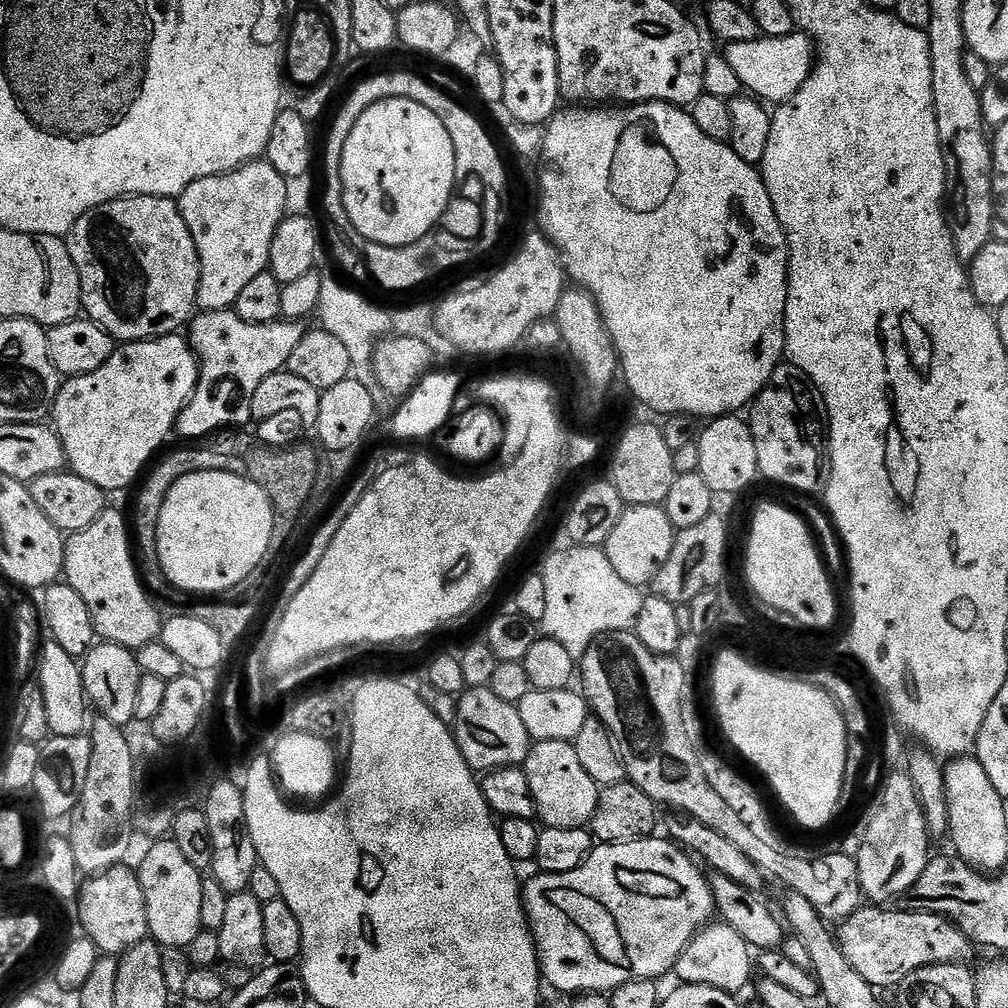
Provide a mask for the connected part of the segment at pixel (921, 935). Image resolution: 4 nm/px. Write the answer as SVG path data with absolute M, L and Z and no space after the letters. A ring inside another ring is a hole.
M862 906L850 918L839 921L836 941L842 954L862 978L877 990L895 989L914 970L931 964L963 964L971 961L974 945L946 916L933 912L891 912L888 906Z

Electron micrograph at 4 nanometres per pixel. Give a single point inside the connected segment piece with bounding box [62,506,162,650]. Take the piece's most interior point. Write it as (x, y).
(98, 563)

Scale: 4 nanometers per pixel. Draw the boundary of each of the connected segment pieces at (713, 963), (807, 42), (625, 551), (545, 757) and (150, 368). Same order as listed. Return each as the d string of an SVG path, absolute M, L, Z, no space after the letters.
M712 922L701 928L682 950L682 954L676 960L674 976L677 976L680 984L714 986L718 990L740 994L748 983L753 983L752 968L754 972L754 956L742 934L738 934L738 930L734 930L728 924Z
M797 30L782 38L761 36L759 40L750 42L734 42L723 49L722 55L726 58L726 62L730 62L730 70L734 70L734 74L738 74L741 89L747 90L755 99L765 105L779 106L785 104L790 98L794 98L794 94L798 94L798 90L802 90L802 82L806 82L806 78L812 72L814 45L809 36Z
M658 504L625 507L618 518L618 526L610 530L610 538L602 545L606 558L610 558L610 566L623 580L630 582L638 589L651 585L652 580L662 570L662 562L670 556L670 550L676 541L677 529L672 527L670 518L663 507Z
M537 740L522 767L526 782L530 782L530 794L536 803L536 816L543 827L583 828L591 825L592 815L598 806L600 788L582 767L575 743Z
M173 334L157 336L155 340L121 343L110 359L98 366L98 370L67 377L60 385L60 393L56 395L50 413L50 424L64 447L67 467L74 474L86 478L86 482L94 482L94 486L101 488L105 494L120 492L141 479L150 461L161 451L159 448L167 442L168 435L173 435L176 420L196 389L200 362L191 343L182 337Z

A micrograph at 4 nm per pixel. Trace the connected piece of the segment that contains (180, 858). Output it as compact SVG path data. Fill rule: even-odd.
M171 838L157 839L138 867L142 894L146 898L148 934L161 949L187 950L190 942L198 938L202 930L202 882L201 869L190 866L189 860Z

